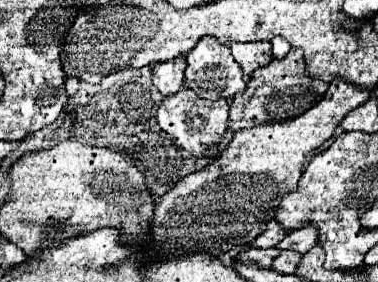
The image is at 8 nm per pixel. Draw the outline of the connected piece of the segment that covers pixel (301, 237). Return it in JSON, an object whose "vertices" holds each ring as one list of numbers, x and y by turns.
{"vertices":[[307,225,305,229,291,231,277,247,279,249,293,249,303,255,311,249,313,243,317,243,317,225]]}

